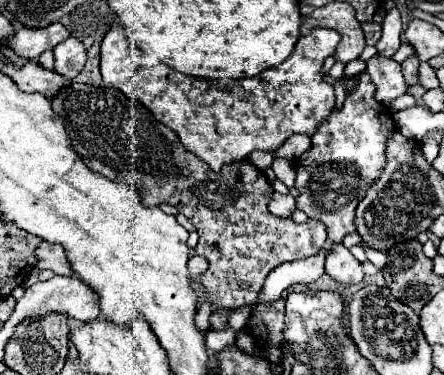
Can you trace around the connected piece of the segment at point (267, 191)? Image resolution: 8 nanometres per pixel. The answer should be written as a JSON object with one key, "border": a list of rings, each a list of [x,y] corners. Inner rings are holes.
{"border":[[[70,82],[56,96],[50,98],[50,106],[64,122],[66,132],[72,140],[72,148],[92,172],[98,172],[114,182],[124,180],[138,192],[144,206],[172,204],[174,198],[174,206],[178,208],[178,212],[184,214],[196,226],[199,241],[195,254],[206,256],[210,262],[208,270],[202,274],[202,284],[206,290],[206,298],[212,300],[212,308],[252,306],[258,300],[262,292],[262,282],[272,272],[272,268],[284,262],[314,256],[326,242],[324,224],[296,224],[270,214],[268,202],[274,194],[274,188],[266,180],[264,172],[260,172],[254,164],[250,164],[248,160],[232,162],[228,166],[222,166],[220,174],[212,172],[204,160],[200,160],[182,146],[178,136],[168,126],[160,124],[138,100],[128,98],[118,88],[96,88],[88,84]]]}

